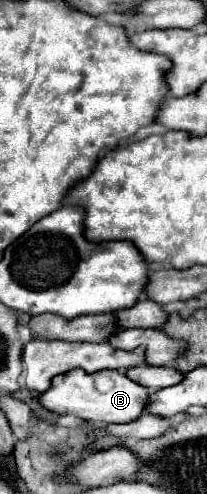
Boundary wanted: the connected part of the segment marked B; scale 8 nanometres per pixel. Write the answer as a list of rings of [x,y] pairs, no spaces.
[[[73,369],[69,373],[63,373],[55,377],[49,391],[45,391],[39,397],[39,403],[53,411],[53,413],[73,413],[85,421],[93,423],[131,423],[133,419],[139,419],[147,407],[147,389],[135,381],[131,381],[127,375],[119,371],[99,371],[99,373],[83,373],[81,369]]]

